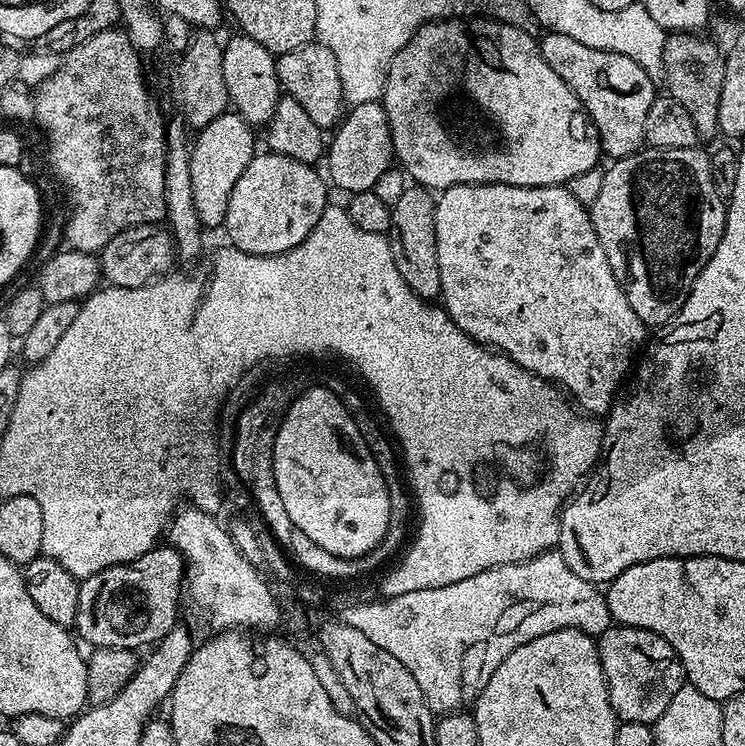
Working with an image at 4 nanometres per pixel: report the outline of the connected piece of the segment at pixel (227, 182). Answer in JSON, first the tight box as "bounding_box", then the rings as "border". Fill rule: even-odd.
{"bounding_box":[188,110,258,229],"border":[[[229,110],[214,118],[210,126],[199,129],[190,144],[188,157],[190,158],[190,187],[194,190],[194,210],[198,210],[198,218],[205,229],[223,229],[226,209],[230,206],[230,194],[234,194],[234,186],[238,178],[242,178],[242,170],[250,166],[250,162],[258,155],[256,136],[253,125],[250,125],[234,110]]]}

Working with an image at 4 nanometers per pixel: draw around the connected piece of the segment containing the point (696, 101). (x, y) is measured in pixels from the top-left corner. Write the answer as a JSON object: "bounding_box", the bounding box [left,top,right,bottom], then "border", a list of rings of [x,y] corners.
{"bounding_box":[664,32,724,140],"border":[[[674,32],[664,42],[664,76],[668,80],[667,95],[682,102],[690,113],[690,119],[698,130],[700,140],[717,139],[718,104],[722,102],[724,81],[724,56],[708,40],[699,40],[699,35],[690,32]]]}

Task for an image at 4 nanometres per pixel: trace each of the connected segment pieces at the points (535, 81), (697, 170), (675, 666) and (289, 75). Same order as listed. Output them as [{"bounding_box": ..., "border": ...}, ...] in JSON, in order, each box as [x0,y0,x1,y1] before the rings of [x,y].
[{"bounding_box":[382,18,602,190],"border":[[[453,18],[451,20],[432,20],[429,24],[423,24],[413,34],[408,42],[390,62],[390,70],[386,78],[386,86],[382,103],[392,131],[392,151],[399,167],[409,177],[412,176],[417,185],[429,190],[443,190],[459,184],[505,184],[506,186],[518,186],[519,188],[555,188],[564,186],[570,180],[577,178],[578,174],[590,171],[597,167],[602,160],[600,135],[588,113],[580,106],[580,99],[554,74],[550,62],[540,52],[540,46],[536,36],[526,34],[520,28],[509,24],[503,24],[500,20],[491,18]]]},{"bounding_box":[590,146,728,326],"border":[[[697,146],[694,148],[683,148],[682,150],[662,150],[661,148],[650,148],[645,147],[643,151],[635,152],[629,156],[621,156],[619,158],[613,159],[612,164],[609,168],[605,167],[603,169],[604,177],[602,178],[602,190],[599,191],[598,198],[595,199],[592,206],[590,207],[590,215],[592,218],[592,225],[594,230],[598,234],[598,242],[602,242],[602,250],[606,250],[606,262],[610,262],[610,270],[614,270],[614,278],[619,282],[620,289],[626,294],[626,298],[630,302],[630,306],[634,306],[634,314],[638,314],[638,318],[644,323],[645,326],[664,326],[669,322],[675,320],[676,315],[682,310],[682,306],[686,302],[686,298],[690,294],[690,290],[694,286],[694,282],[698,278],[698,274],[702,274],[702,270],[706,266],[706,262],[710,262],[710,258],[714,254],[714,250],[718,250],[718,242],[722,238],[724,233],[724,224],[728,220],[728,210],[726,207],[725,197],[718,194],[718,186],[714,186],[714,174],[712,173],[712,158],[711,155],[706,151],[705,153],[702,150],[703,147]]]},{"bounding_box":[596,626,686,725],"border":[[[613,626],[599,636],[596,649],[602,662],[602,674],[606,678],[610,702],[617,717],[624,722],[655,725],[656,720],[662,718],[662,710],[670,706],[670,698],[674,698],[674,694],[678,694],[678,690],[686,682],[684,667],[678,654],[674,654],[670,642],[645,628]]]},{"bounding_box":[276,42,346,130],"border":[[[313,42],[298,50],[290,50],[286,54],[276,56],[276,73],[281,89],[292,96],[294,102],[302,105],[302,110],[310,114],[311,120],[318,127],[332,130],[339,125],[346,112],[342,78],[338,76],[338,62],[334,62],[334,54],[330,54],[327,46]]]}]

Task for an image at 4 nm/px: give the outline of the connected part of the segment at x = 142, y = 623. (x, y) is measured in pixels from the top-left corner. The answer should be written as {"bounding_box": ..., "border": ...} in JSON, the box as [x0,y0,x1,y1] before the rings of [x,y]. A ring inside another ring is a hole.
{"bounding_box":[75,546,185,650],"border":[[[171,546],[154,547],[146,554],[142,554],[142,558],[132,560],[128,564],[115,564],[80,581],[75,635],[85,645],[92,644],[93,649],[139,650],[138,648],[147,649],[149,646],[155,646],[163,636],[170,634],[172,627],[177,624],[179,616],[176,615],[180,612],[180,596],[182,600],[185,592],[184,560],[180,556],[180,551]]]}

